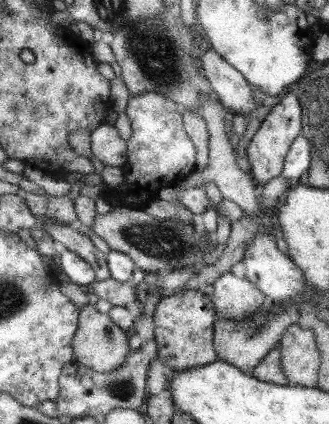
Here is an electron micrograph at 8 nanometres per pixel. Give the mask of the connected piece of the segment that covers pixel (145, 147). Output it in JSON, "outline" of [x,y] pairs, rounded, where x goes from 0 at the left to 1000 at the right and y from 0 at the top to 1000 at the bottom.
{"outline":[[[471,215],[392,224],[377,264],[398,292],[398,321],[386,325],[383,370],[365,392],[368,434],[313,458],[337,486],[432,488],[477,465],[486,443],[526,439],[526,425],[550,427],[587,408],[596,349],[587,349],[587,335],[574,335],[574,316],[553,292],[556,259],[547,245]]]}

